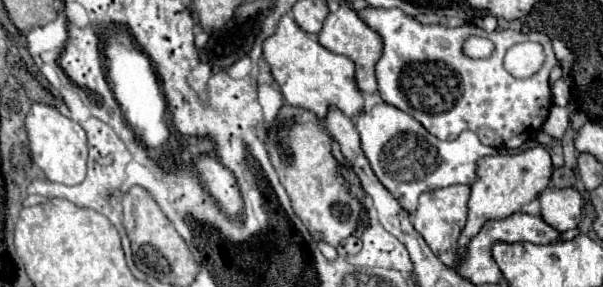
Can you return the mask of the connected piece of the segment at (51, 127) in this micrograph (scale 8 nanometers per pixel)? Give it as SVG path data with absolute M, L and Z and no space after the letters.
M32 104L30 112L26 114L24 126L30 140L32 160L50 182L74 186L84 180L87 174L88 136L78 122L62 116L54 106Z

